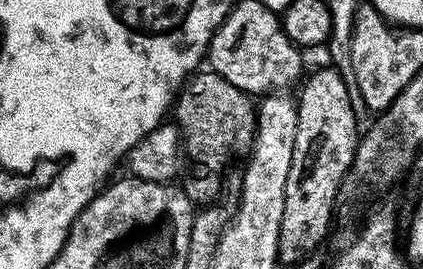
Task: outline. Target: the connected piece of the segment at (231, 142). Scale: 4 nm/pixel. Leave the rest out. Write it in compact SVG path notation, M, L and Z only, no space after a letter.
M197 72L188 79L174 102L175 125L180 131L182 150L200 170L205 170L204 186L194 193L197 207L212 205L221 197L220 177L235 154L247 155L256 140L258 106L244 91L234 88L230 80L211 72Z

